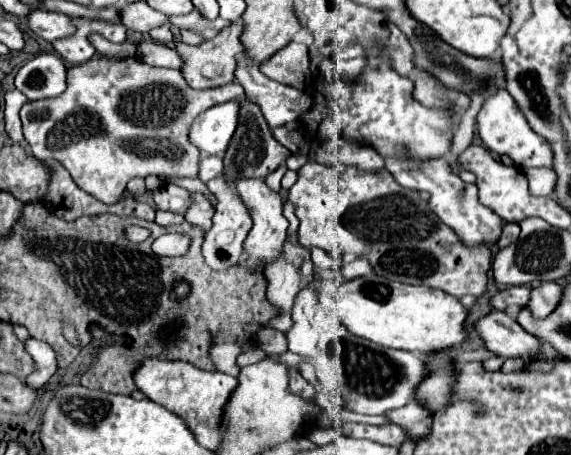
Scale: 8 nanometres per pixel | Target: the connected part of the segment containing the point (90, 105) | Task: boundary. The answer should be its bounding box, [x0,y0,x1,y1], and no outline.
[20,41,313,203]

